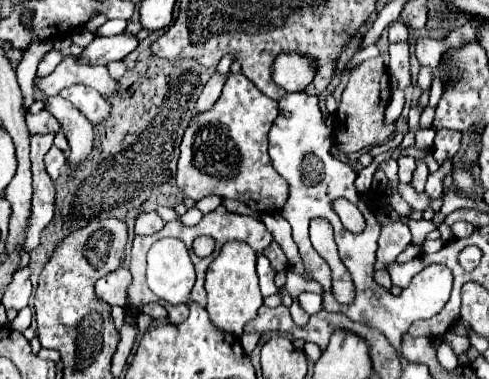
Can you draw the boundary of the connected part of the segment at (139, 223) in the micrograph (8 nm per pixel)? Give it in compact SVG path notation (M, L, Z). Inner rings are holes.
M151 211L151 213L141 213L141 215L137 217L137 221L135 221L135 233L137 233L137 235L153 235L153 233L157 233L163 225L165 225L165 223L161 221L161 217L159 217L155 211Z

